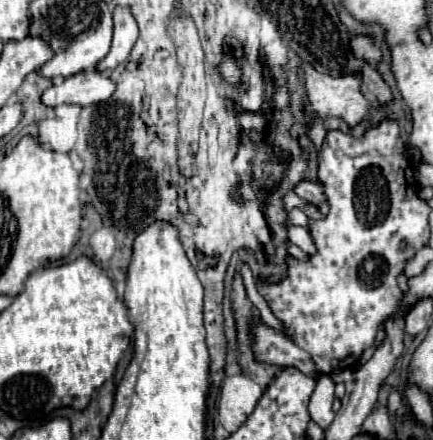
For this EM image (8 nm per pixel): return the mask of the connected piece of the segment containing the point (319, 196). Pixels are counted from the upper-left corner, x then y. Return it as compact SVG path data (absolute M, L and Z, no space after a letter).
M300 181L300 183L294 187L294 193L296 193L300 199L318 205L318 209L322 211L322 215L328 213L328 203L326 203L324 191L322 191L322 187L320 187L318 183L312 183L312 181Z

